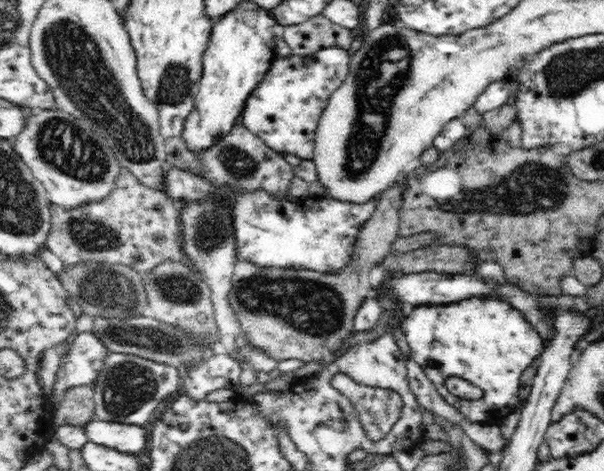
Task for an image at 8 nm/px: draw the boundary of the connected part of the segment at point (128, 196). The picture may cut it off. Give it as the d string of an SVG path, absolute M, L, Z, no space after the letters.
M120 167L113 189L104 199L83 203L71 209L56 203L47 206L51 214L51 229L47 233L45 246L65 266L81 261L117 263L129 266L144 276L163 259L183 262L188 259L181 238L180 206L167 198L161 190L141 183L126 167Z

